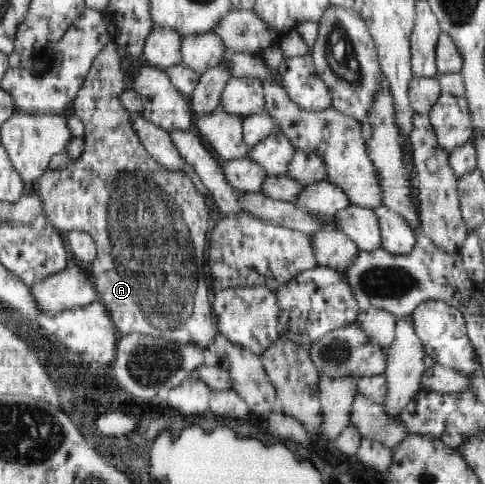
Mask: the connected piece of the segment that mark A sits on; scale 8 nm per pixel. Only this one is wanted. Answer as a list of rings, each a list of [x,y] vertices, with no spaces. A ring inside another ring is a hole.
[[[112,39],[108,41],[108,45],[102,49],[102,51],[96,56],[96,59],[92,62],[92,65],[90,66],[90,71],[88,72],[88,75],[85,77],[85,80],[82,82],[82,85],[80,86],[80,89],[78,90],[78,95],[75,96],[75,98],[72,101],[71,106],[74,108],[74,114],[80,118],[80,121],[84,124],[84,135],[83,139],[85,142],[85,152],[82,153],[82,158],[78,162],[70,162],[68,163],[68,166],[64,168],[64,171],[52,171],[48,169],[36,182],[36,189],[38,190],[38,197],[41,199],[42,205],[43,205],[43,214],[44,217],[47,218],[47,221],[50,222],[57,230],[59,231],[65,231],[65,230],[80,230],[85,233],[88,233],[92,240],[96,243],[96,250],[97,254],[95,257],[95,260],[91,262],[89,271],[92,271],[92,282],[94,283],[94,288],[96,291],[97,299],[100,302],[103,302],[105,307],[107,308],[107,312],[109,313],[110,319],[112,320],[112,323],[114,324],[114,327],[117,329],[118,333],[120,335],[123,334],[129,334],[132,332],[138,332],[141,334],[150,334],[150,337],[154,338],[164,338],[168,341],[175,341],[176,343],[185,343],[186,345],[197,345],[198,347],[203,347],[203,349],[211,350],[212,355],[212,343],[214,343],[214,337],[216,337],[216,331],[217,331],[217,322],[215,321],[215,316],[213,315],[213,308],[211,307],[211,300],[213,293],[211,293],[210,289],[210,279],[208,278],[208,271],[207,271],[207,247],[208,247],[208,215],[210,213],[208,212],[208,206],[206,206],[206,197],[200,194],[198,192],[198,189],[194,186],[194,183],[192,182],[192,179],[190,177],[186,177],[182,172],[180,173],[174,173],[168,171],[164,166],[161,166],[158,164],[146,151],[145,147],[140,144],[140,140],[138,140],[138,137],[134,135],[134,130],[132,130],[132,124],[130,124],[130,112],[126,111],[126,108],[124,108],[124,104],[120,103],[120,95],[122,93],[126,93],[126,79],[124,79],[124,72],[122,72],[122,67],[120,64],[122,63],[122,59],[120,58],[120,55],[116,51],[117,46],[113,42]]]

